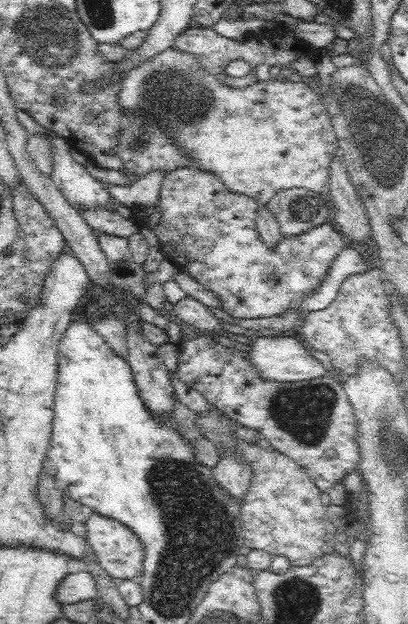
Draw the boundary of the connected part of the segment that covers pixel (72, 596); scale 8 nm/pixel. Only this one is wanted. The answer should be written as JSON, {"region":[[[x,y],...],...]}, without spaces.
{"region":[[[85,569],[77,574],[68,574],[55,592],[55,599],[61,604],[95,599],[97,596],[95,578]]]}

